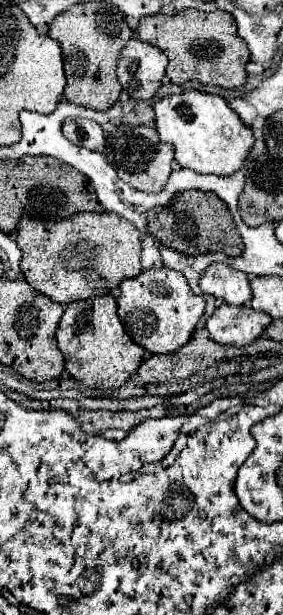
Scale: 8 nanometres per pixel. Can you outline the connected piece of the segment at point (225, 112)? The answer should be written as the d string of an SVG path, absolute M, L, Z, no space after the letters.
M185 90L183 94L173 94L155 102L155 116L159 138L175 148L175 160L183 168L201 174L235 174L243 168L255 142L251 128L239 122L237 112L231 110L221 96L205 94L201 90Z

